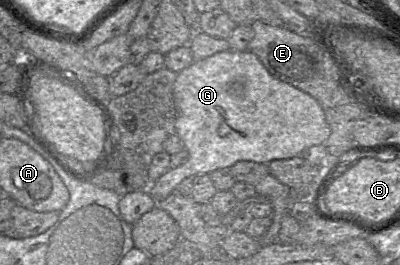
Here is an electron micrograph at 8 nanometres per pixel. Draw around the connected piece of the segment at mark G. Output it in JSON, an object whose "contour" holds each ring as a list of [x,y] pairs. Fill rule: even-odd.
{"contour":[[[228,50],[218,52],[202,60],[194,60],[190,66],[177,73],[174,83],[174,98],[176,105],[175,134],[179,136],[184,144],[184,149],[188,151],[189,160],[179,167],[172,167],[156,182],[152,182],[149,185],[147,191],[156,201],[160,201],[172,194],[176,186],[187,177],[195,177],[198,174],[211,174],[219,169],[230,169],[233,165],[240,161],[251,161],[268,165],[274,160],[289,159],[300,156],[301,152],[305,148],[324,144],[331,134],[331,128],[326,119],[325,109],[320,105],[320,103],[308,93],[275,78],[269,73],[259,58],[248,50]]]}

